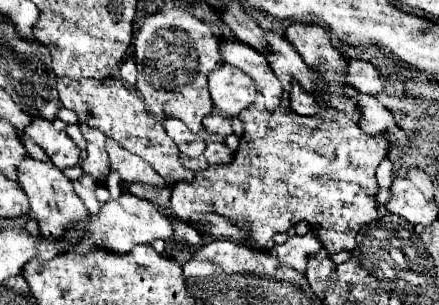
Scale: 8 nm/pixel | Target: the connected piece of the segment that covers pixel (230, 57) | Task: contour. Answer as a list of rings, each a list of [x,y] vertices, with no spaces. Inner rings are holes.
[[[229,40],[221,48],[221,56],[223,56],[223,62],[243,70],[249,78],[253,78],[253,82],[257,84],[257,90],[263,94],[263,102],[269,112],[273,112],[279,106],[283,86],[275,76],[275,72],[271,70],[265,56],[261,56],[257,50],[243,44],[241,40]]]

